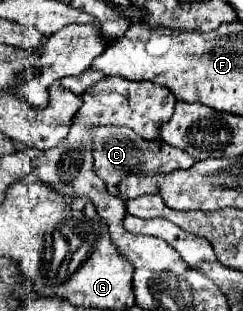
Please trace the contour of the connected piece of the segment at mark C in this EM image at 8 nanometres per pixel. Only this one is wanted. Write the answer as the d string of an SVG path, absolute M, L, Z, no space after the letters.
M102 126L94 132L94 172L104 180L110 194L118 194L118 184L128 174L168 174L180 168L190 168L196 160L186 154L184 150L178 150L174 146L166 146L162 140L144 140L138 134L134 134L130 128L120 126Z

